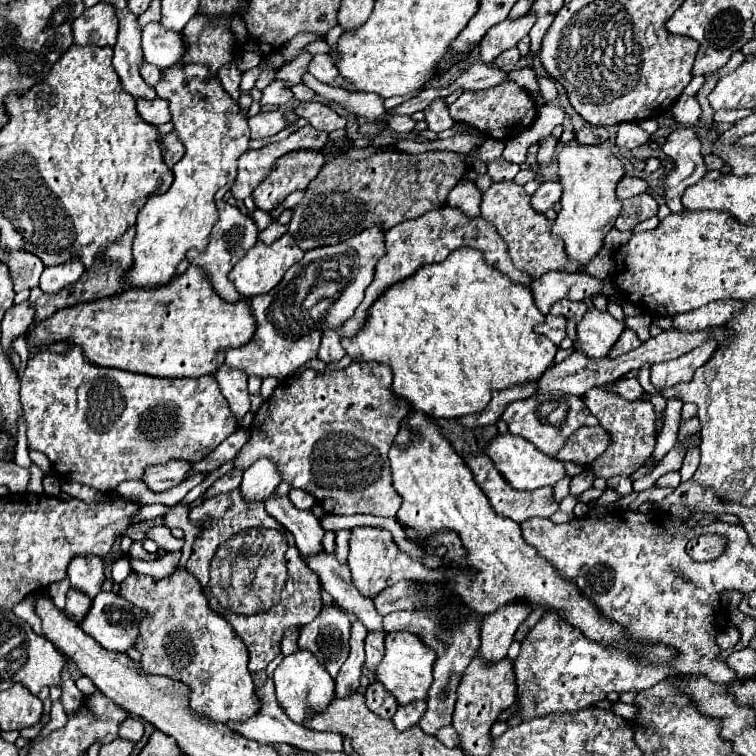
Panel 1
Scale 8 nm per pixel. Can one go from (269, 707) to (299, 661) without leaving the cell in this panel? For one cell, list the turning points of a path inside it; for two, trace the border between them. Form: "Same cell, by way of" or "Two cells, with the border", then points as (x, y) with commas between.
Two cells, with the border (284, 656), (284, 659), (278, 664), (272, 676), (274, 688), (276, 688), (276, 698), (281, 707), (286, 711), (286, 714), (296, 724), (305, 725)

